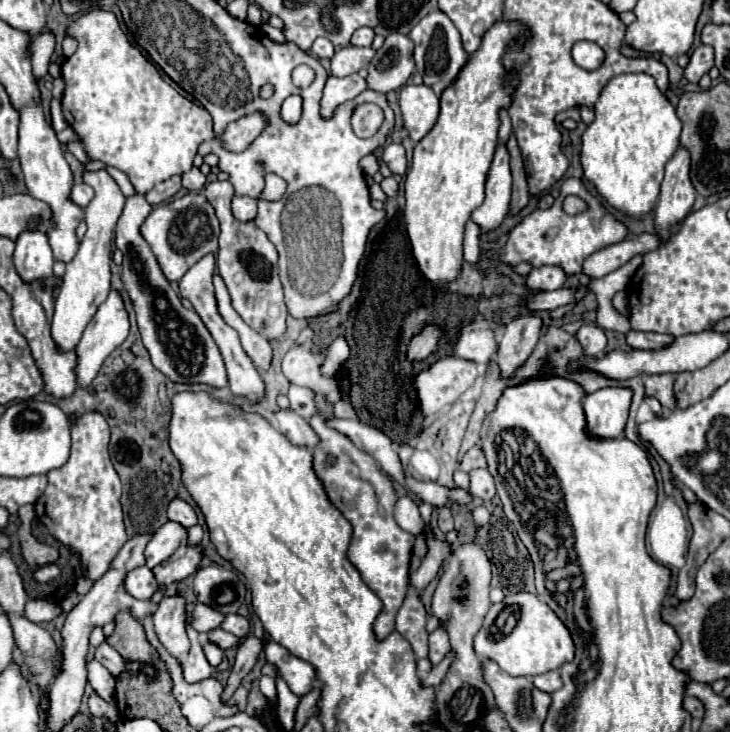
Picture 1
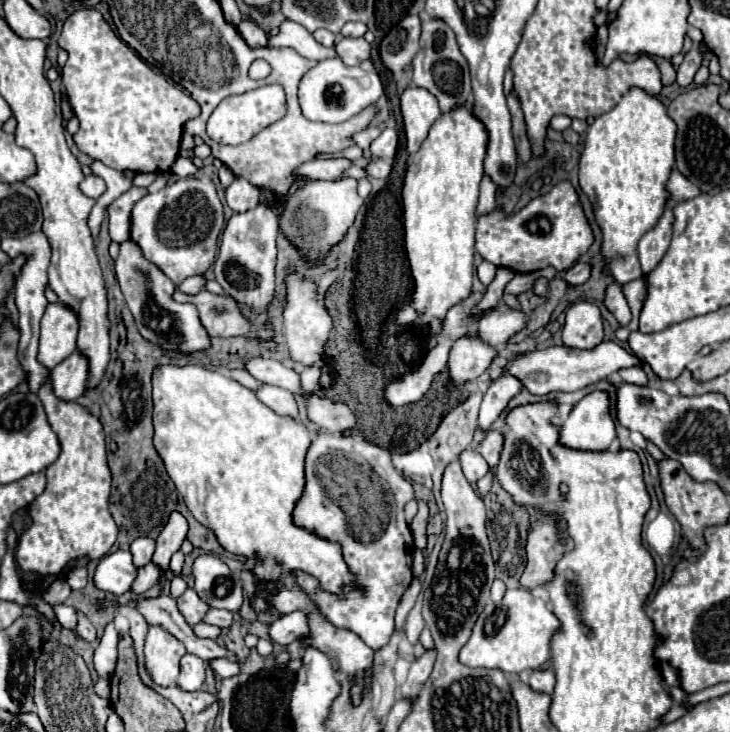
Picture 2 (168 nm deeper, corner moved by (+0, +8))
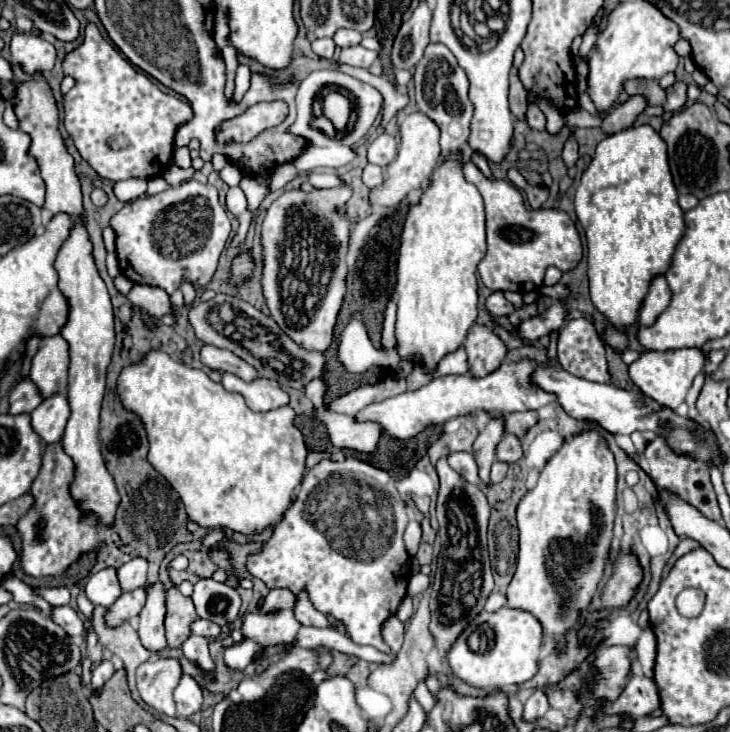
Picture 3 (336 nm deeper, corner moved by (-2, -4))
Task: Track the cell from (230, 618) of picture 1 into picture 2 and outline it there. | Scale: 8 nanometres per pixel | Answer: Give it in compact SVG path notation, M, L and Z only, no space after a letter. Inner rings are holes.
M211 608L205 616L205 622L207 624L215 624L219 628L231 628L233 624L233 612L229 610L217 610L217 608Z

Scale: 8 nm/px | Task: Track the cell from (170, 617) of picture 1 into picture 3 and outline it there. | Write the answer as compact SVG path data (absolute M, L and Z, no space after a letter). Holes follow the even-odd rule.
M155 656L137 668L139 696L147 706L165 716L177 716L173 690L181 678L181 666L173 658Z

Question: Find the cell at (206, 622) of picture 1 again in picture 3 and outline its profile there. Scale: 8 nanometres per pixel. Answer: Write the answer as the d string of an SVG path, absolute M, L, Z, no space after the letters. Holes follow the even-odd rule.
M171 586L165 592L165 606L167 606L167 614L165 614L167 642L169 648L179 648L191 634L189 630L191 620L197 620L199 616L195 614L195 606L191 598L183 596L177 586Z

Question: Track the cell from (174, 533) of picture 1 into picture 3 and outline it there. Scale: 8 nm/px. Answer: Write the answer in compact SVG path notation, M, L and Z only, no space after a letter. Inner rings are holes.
M133 558L131 562L123 564L117 570L117 578L119 578L119 586L121 586L123 592L131 592L135 588L143 588L145 586L145 578L147 578L147 560Z

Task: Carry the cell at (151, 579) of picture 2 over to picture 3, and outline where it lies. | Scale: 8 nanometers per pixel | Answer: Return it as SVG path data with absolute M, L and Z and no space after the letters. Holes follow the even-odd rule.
M137 588L135 592L123 592L113 606L105 612L105 624L109 628L117 628L131 618L139 616L139 612L145 606L145 588Z

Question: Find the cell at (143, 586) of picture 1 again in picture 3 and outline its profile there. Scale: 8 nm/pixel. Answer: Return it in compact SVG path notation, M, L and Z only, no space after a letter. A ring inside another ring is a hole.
M105 568L87 580L83 592L89 602L109 608L121 596L121 588L119 588L119 580L115 580L115 572L117 572L115 568Z

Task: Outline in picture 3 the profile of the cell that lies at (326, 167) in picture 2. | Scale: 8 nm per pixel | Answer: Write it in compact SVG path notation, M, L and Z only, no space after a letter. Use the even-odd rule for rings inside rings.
M241 178L239 186L243 186L243 192L247 196L247 208L255 212L261 206L263 198L267 196L267 186L259 186L253 178Z

